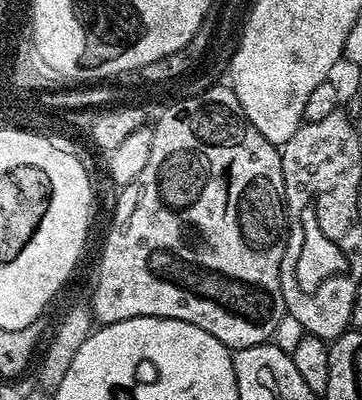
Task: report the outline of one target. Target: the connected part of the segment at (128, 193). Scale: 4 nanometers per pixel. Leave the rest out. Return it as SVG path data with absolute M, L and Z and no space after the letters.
M217 85L208 88L199 98L194 97L194 101L175 106L169 113L166 113L165 117L157 117L152 129L154 131L152 153L148 155L148 164L144 164L140 176L136 176L136 180L132 180L132 184L121 187L119 194L122 195L119 196L118 203L114 206L114 219L111 220L110 231L106 234L106 247L102 250L102 263L98 266L98 283L94 286L94 298L92 297L93 317L102 324L123 322L129 318L171 318L172 320L180 320L188 324L196 324L196 328L204 328L204 332L216 336L216 340L220 340L225 346L230 347L231 351L243 350L249 346L258 346L261 342L271 341L276 328L280 324L282 315L286 313L282 285L280 284L280 268L286 251L288 215L286 213L286 189L284 188L284 176L282 175L282 155L279 147L272 145L268 140L264 140L264 136L260 136L260 132L256 132L256 128L247 126L246 119L242 118L242 113L238 110L237 102L230 94L227 94L226 90Z

